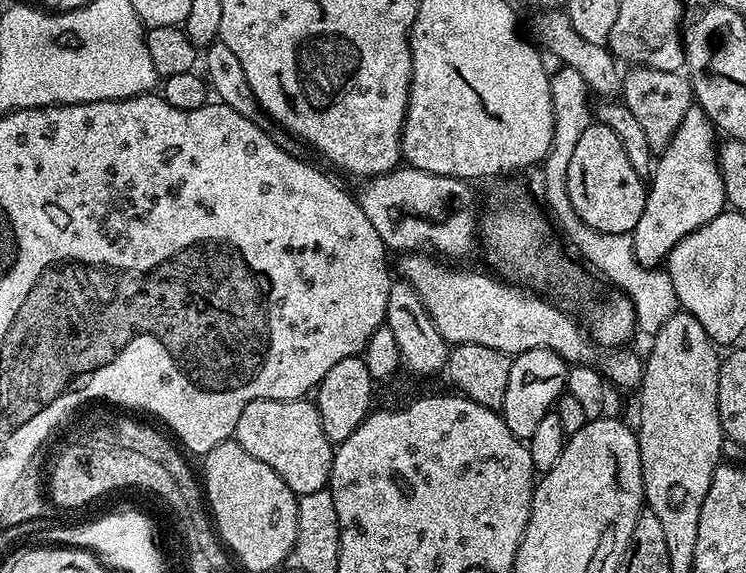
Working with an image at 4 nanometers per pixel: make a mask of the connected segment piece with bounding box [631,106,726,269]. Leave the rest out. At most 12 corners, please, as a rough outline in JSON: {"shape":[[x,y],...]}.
{"shape":[[701,108],[659,153],[631,233],[643,267],[725,211]]}

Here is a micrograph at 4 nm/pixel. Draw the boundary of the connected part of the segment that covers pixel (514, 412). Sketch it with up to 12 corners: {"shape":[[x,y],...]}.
{"shape":[[554,350],[512,357],[498,411],[510,434],[534,438],[566,390]]}

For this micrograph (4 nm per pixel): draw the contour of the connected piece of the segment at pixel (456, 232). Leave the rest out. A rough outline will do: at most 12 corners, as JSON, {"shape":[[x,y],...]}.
{"shape":[[397,166],[358,199],[385,248],[460,262],[469,181]]}

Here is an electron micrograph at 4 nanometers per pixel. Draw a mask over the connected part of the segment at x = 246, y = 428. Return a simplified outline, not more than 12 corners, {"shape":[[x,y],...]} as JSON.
{"shape":[[311,399],[250,402],[234,439],[297,497],[329,487]]}

